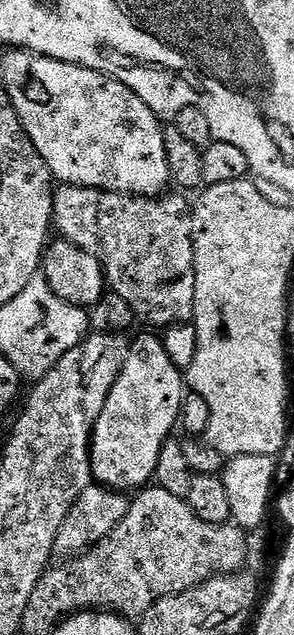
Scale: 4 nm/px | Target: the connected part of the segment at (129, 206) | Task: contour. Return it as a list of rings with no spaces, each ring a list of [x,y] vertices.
[[[61,184],[53,194],[53,219],[61,227],[60,235],[81,248],[92,250],[103,261],[114,285],[126,280],[137,296],[149,308],[165,316],[189,318],[195,302],[195,250],[193,238],[194,213],[191,204],[181,196],[162,195],[160,198],[127,192],[111,192],[107,188],[84,188],[79,184]]]

